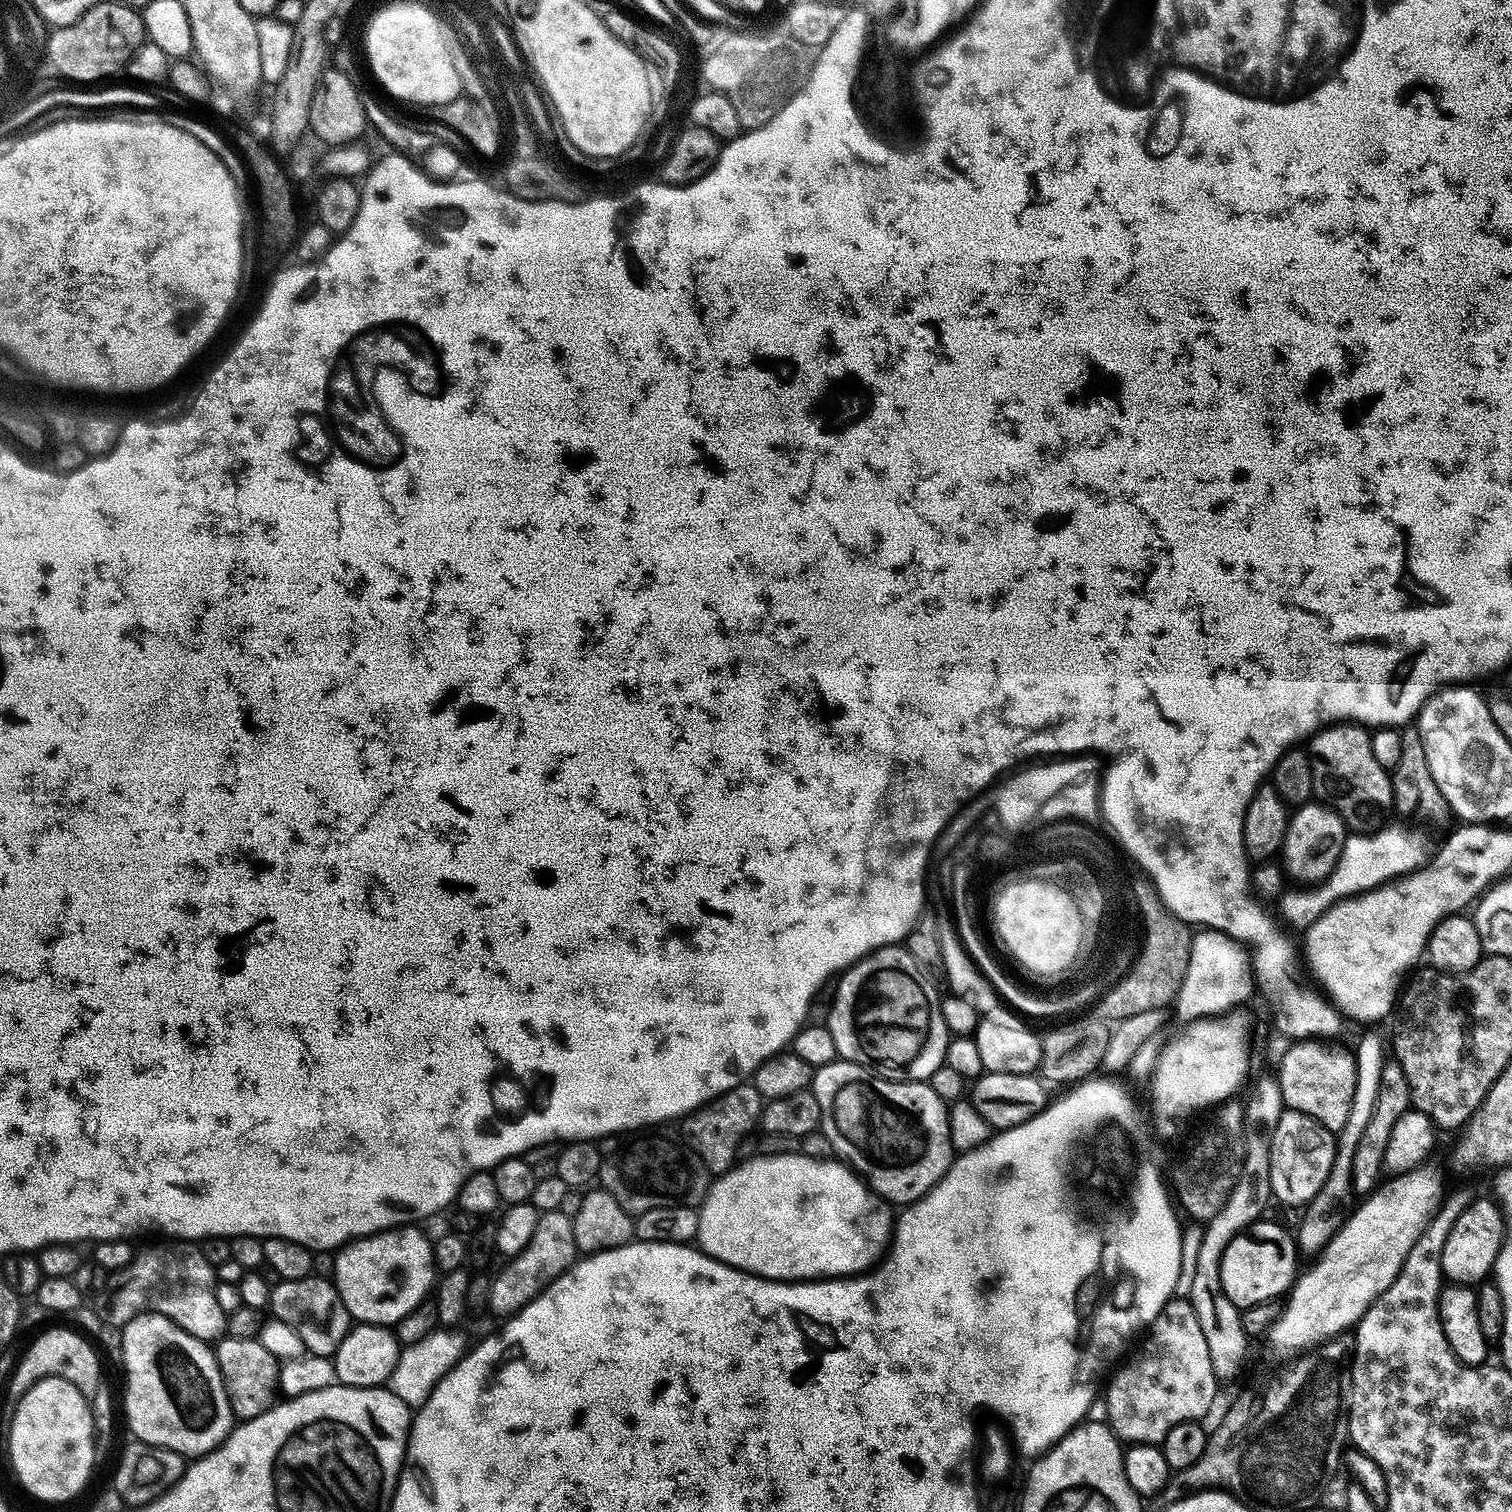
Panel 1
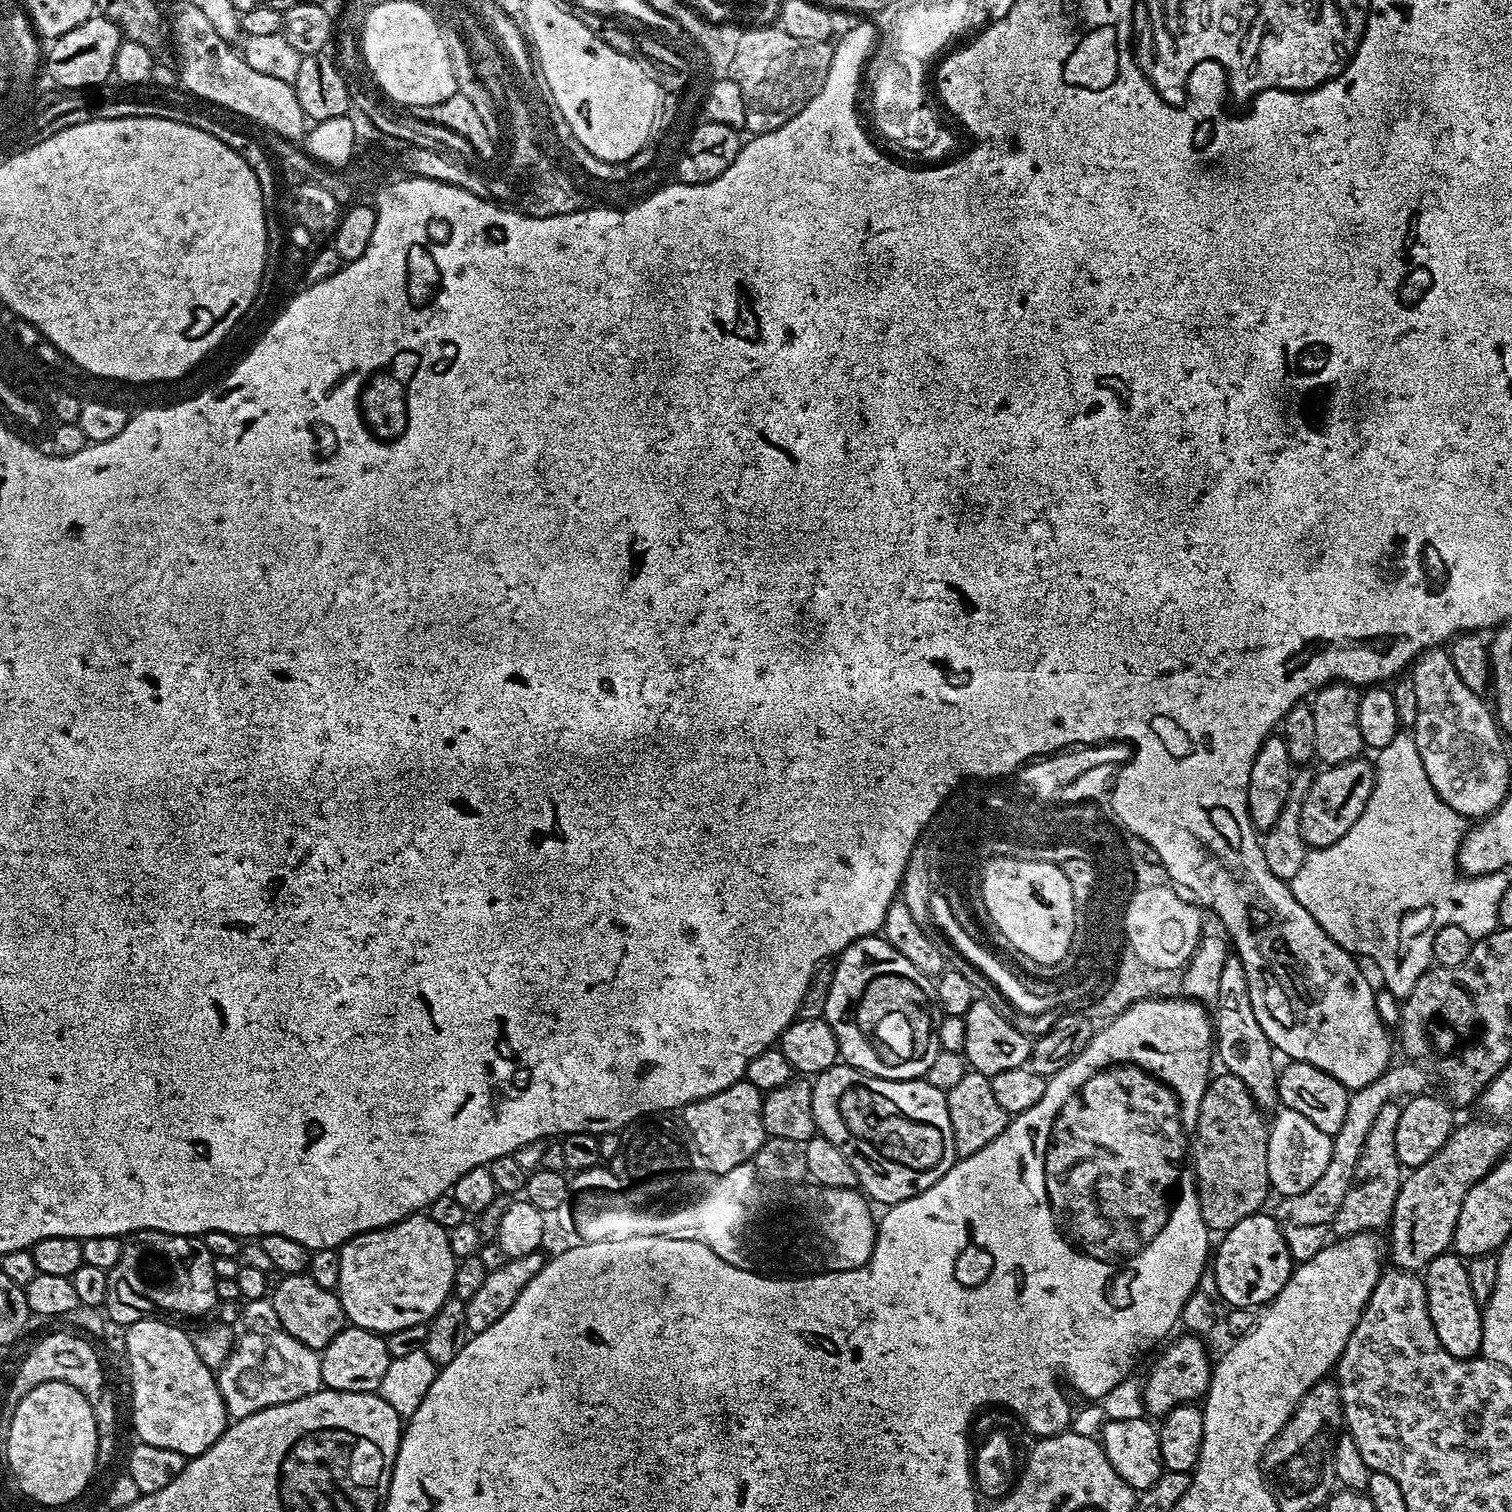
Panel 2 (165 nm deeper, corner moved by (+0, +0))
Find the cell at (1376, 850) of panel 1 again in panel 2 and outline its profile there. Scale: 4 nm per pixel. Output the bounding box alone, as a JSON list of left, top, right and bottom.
[1290,730,1510,998]

